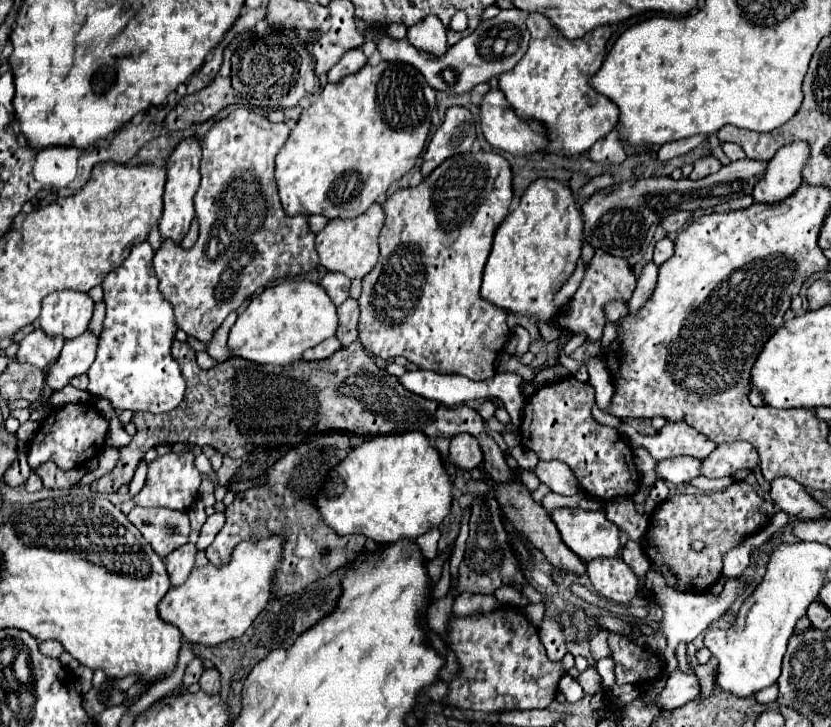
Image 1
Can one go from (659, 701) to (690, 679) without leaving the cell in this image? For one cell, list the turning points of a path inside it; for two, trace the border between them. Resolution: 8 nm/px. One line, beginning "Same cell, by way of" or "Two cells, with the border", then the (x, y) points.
Same cell, by way of (680, 694)

